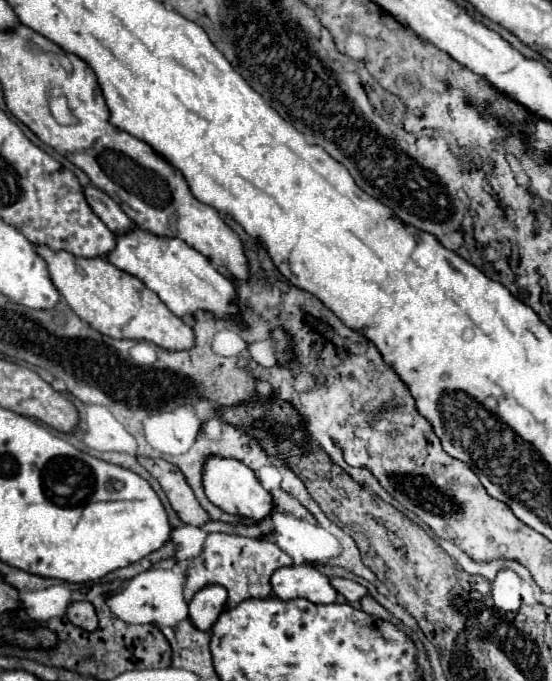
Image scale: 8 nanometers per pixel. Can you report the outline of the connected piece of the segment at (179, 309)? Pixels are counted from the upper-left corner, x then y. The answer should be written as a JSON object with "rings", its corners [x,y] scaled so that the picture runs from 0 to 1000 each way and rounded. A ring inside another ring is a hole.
{"rings":[[[246,329],[228,344],[207,344],[207,349],[210,361],[199,367],[199,373],[192,373],[192,382],[257,411],[261,420],[279,426],[319,464],[380,455],[399,467],[417,467],[431,458],[431,452],[420,446],[428,435],[420,411],[402,405],[373,376],[326,349],[286,347]]]}

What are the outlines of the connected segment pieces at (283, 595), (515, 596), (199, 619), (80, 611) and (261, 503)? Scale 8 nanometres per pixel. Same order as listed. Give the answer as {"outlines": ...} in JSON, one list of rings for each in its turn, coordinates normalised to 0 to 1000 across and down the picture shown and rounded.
{"outlines":[[[[562,828],[504,834],[493,843],[493,872],[507,881],[554,878],[572,887],[601,887],[612,875],[598,849]]],[[[928,837],[906,840],[891,858],[895,887],[913,899],[938,899],[946,887],[942,860],[946,860],[946,852]]],[[[395,858],[373,860],[351,872],[344,881],[344,913],[359,919],[359,925],[380,925],[395,910],[395,902],[406,896],[409,866]]],[[[134,884],[134,887],[127,887],[120,905],[134,919],[145,919],[156,928],[178,922],[178,907],[174,907],[174,899],[170,899],[163,884]]],[[[377,673],[370,678],[370,690],[366,690],[366,711],[370,711],[370,722],[384,740],[391,740],[406,752],[417,752],[428,758],[475,764],[489,755],[489,749],[496,743],[489,722],[482,722],[475,717],[475,711],[464,705],[460,693],[442,678],[431,678],[428,673]]]]}

